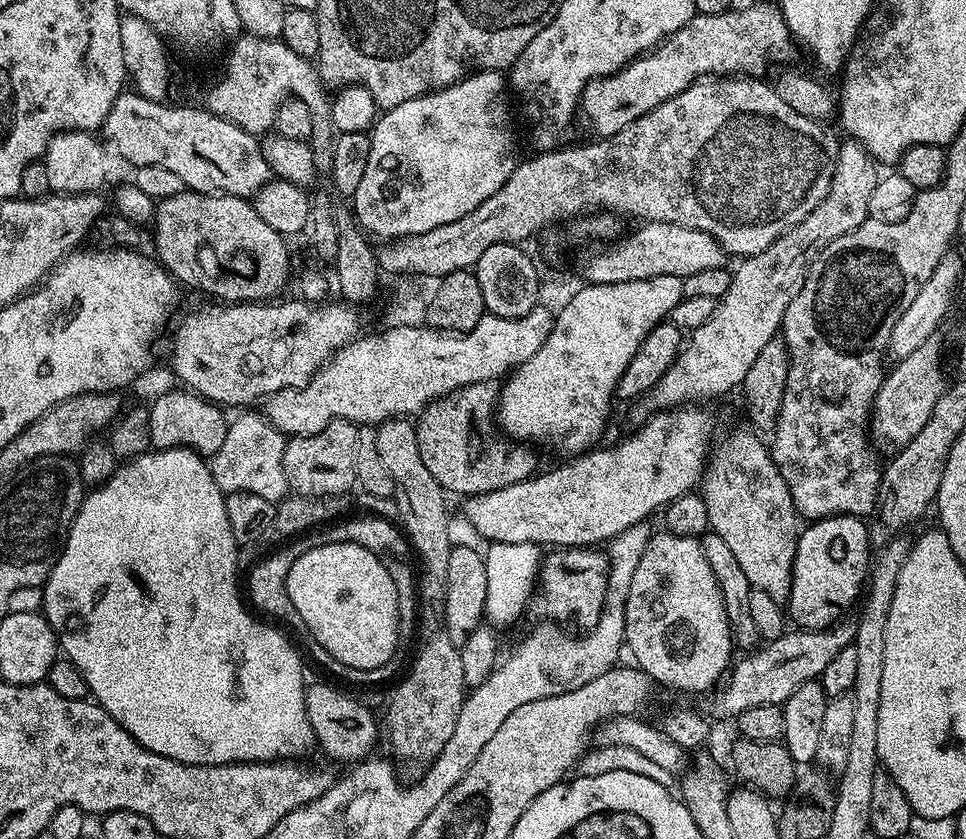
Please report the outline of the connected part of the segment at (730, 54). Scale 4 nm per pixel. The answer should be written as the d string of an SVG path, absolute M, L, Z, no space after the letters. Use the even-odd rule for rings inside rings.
M775 3L748 4L745 8L736 6L722 14L692 16L690 22L686 22L686 26L682 26L677 32L661 40L653 51L637 56L625 68L621 68L620 71L614 72L610 76L601 76L591 80L584 87L584 95L580 97L579 111L588 119L589 126L596 131L595 135L603 138L618 134L618 130L630 126L630 122L634 122L638 118L642 118L642 114L654 110L654 106L662 106L662 102L682 94L682 90L686 90L698 80L739 75L749 78L763 77L765 75L763 72L767 70L768 63L772 60L772 52L768 48L760 48L760 36L764 40L772 40L772 44L776 48L784 48L787 46L788 40L790 41L790 33L784 21L784 15L780 13L779 7Z

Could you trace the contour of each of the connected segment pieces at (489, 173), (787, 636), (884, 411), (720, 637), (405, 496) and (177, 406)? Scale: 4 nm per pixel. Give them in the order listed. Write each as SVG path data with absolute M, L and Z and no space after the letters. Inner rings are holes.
M496 70L466 76L464 79L456 81L455 84L451 84L448 88L442 88L438 92L430 92L428 95L419 96L410 102L402 102L402 106L387 109L377 119L370 132L372 141L370 142L370 162L366 162L366 174L362 177L362 183L359 184L358 190L350 197L350 204L355 211L356 221L365 233L372 236L373 234L388 236L384 238L426 234L426 230L434 230L434 226L446 226L446 222L454 222L458 218L470 214L470 210L474 210L482 202L486 202L486 198L490 198L490 194L497 192L506 182L506 178L510 178L510 174L517 166L518 156L512 153L512 136L508 133L507 128L508 100L504 97L506 80L505 77L503 80L500 76L503 75Z
M852 622L844 623L821 628L819 632L785 631L777 640L769 640L756 651L745 655L748 656L745 660L737 659L734 667L727 673L722 687L711 697L713 714L735 718L750 706L783 706L790 694L798 690L798 686L819 678L822 670L826 670L826 665L834 659L834 654L838 654L838 650L851 648L852 640L856 636L856 625Z
M934 340L924 343L908 358L897 361L885 375L870 417L870 434L875 441L880 440L893 448L904 447L929 421L946 387L942 374L942 354L937 350L936 343Z
M665 530L661 531L660 534L661 536L653 535L649 539L646 550L638 562L638 570L634 570L634 578L630 578L630 590L628 591L628 596L624 599L624 642L627 651L632 651L632 656L636 659L633 660L635 667L641 668L657 685L665 684L668 688L681 688L684 692L709 691L708 693L711 693L721 683L722 677L729 671L730 665L734 660L734 655L732 656L732 652L734 653L734 641L728 615L724 609L724 599L718 590L718 582L714 578L714 570L710 570L710 562L706 562L706 554L702 554L699 539L678 537Z
M408 418L385 420L376 428L376 441L378 442L378 458L382 458L382 466L386 466L386 470L392 476L392 481L396 483L394 501L396 500L396 508L400 511L399 523L414 552L420 555L425 574L436 582L443 582L446 578L450 550L453 548L448 537L450 515L448 516L448 508L444 505L446 493L434 478L434 474L426 470L426 462L422 462L413 421Z
M191 390L180 391L184 392L162 393L148 408L148 425L150 426L152 448L156 450L162 448L188 448L191 452L198 452L205 458L211 458L216 455L218 450L222 450L222 442L226 442L226 430L230 423L229 417L224 417L225 409L221 405L205 400L204 397L197 396Z

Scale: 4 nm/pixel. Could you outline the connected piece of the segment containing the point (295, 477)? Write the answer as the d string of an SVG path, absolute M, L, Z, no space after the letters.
M332 420L318 434L293 436L284 445L284 473L288 487L302 496L343 496L356 484L354 442L357 425L350 420Z

